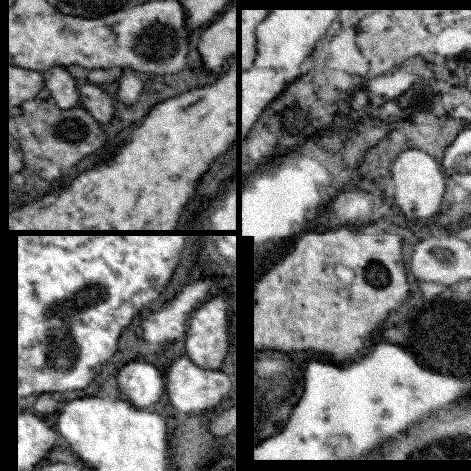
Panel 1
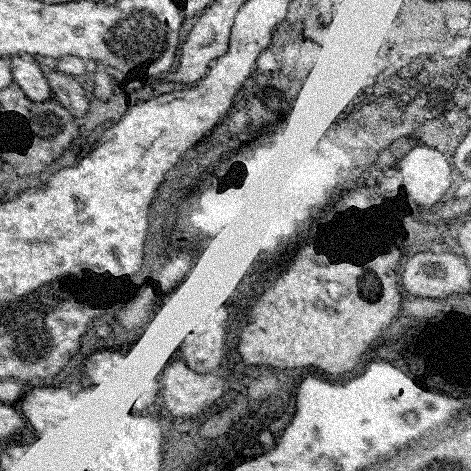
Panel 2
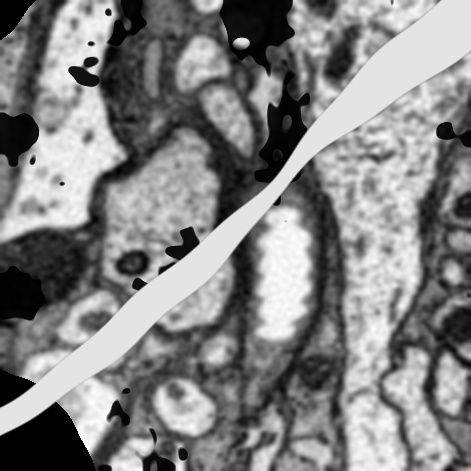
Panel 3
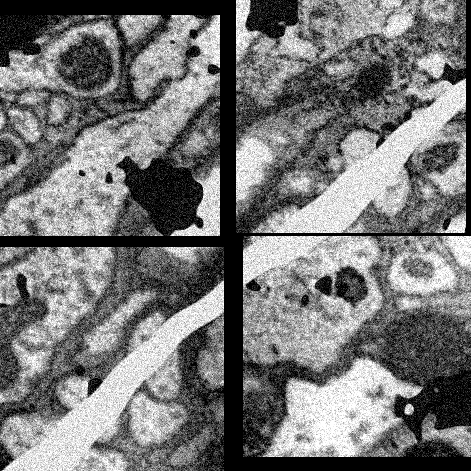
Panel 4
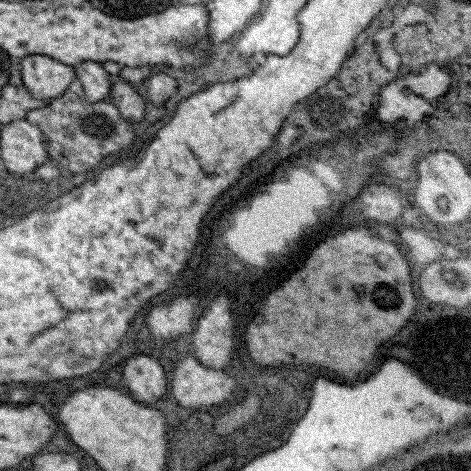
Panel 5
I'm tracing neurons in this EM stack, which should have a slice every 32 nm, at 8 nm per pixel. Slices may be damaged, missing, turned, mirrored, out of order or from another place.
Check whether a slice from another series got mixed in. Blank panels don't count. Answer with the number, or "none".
none

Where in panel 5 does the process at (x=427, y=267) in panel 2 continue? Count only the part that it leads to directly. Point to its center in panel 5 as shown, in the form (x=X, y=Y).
(x=457, y=283)

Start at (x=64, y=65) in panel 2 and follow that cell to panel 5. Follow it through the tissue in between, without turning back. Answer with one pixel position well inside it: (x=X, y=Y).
(x=133, y=75)

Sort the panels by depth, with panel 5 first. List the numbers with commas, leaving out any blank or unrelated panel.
5, 3, 1, 4, 2

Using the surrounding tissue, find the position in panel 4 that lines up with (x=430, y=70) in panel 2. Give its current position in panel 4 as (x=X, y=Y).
(x=367, y=52)

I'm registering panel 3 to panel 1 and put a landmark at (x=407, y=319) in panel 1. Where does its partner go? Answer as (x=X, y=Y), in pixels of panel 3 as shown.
(x=84, y=254)

